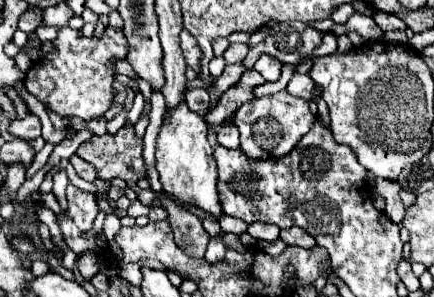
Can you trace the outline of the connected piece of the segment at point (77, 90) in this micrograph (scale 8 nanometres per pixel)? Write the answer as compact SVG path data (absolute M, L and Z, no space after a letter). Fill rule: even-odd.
M105 27L101 37L85 37L79 29L59 29L53 51L35 61L25 73L27 91L61 117L79 117L91 121L105 115L113 105L115 61L125 59L129 43L121 29Z

